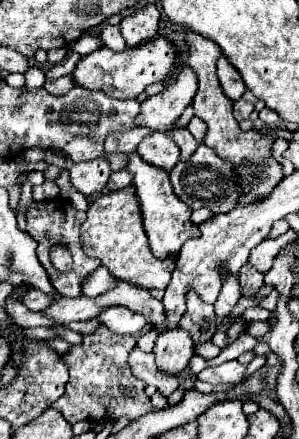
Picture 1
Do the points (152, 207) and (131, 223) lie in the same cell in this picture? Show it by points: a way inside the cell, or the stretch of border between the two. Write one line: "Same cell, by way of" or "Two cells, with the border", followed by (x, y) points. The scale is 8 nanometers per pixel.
Two cells, with the border (133, 184), (141, 206), (142, 224), (144, 225), (153, 255), (158, 258), (176, 258)

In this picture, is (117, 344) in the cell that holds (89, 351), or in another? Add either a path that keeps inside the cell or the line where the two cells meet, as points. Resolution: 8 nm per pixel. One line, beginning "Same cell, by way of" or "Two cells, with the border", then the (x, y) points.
Same cell, by way of (105, 349)

